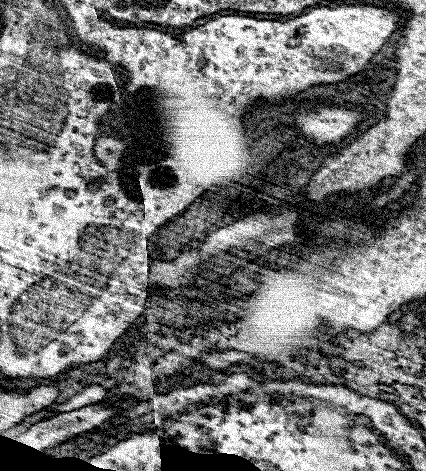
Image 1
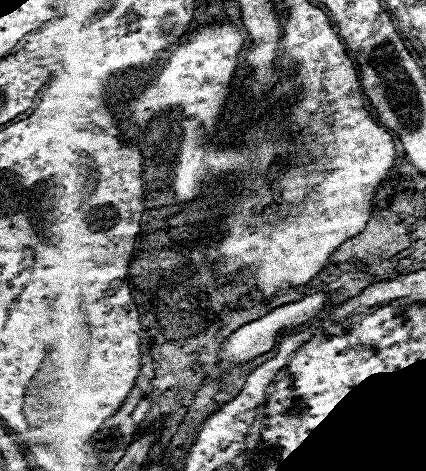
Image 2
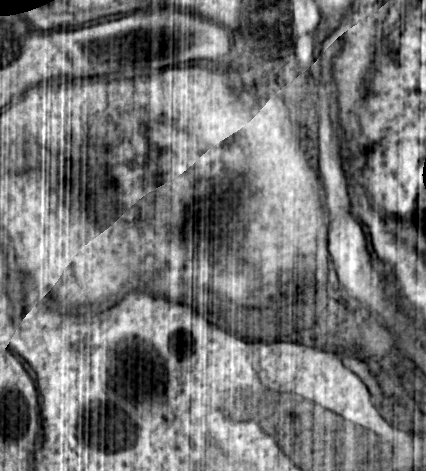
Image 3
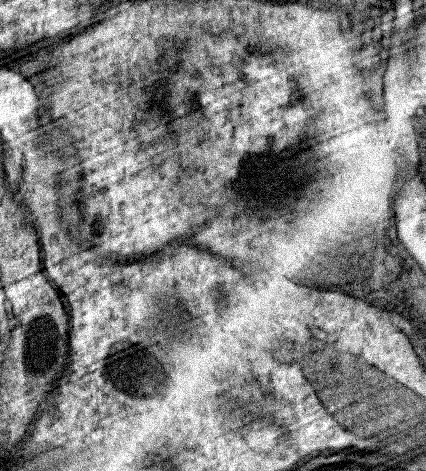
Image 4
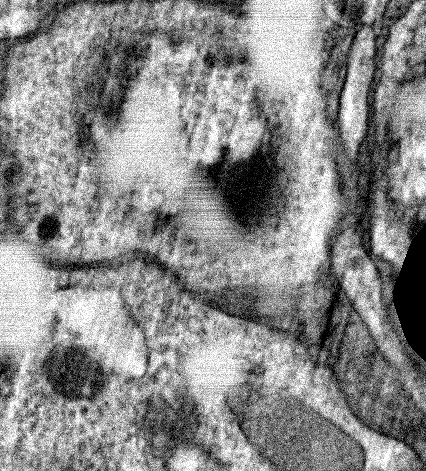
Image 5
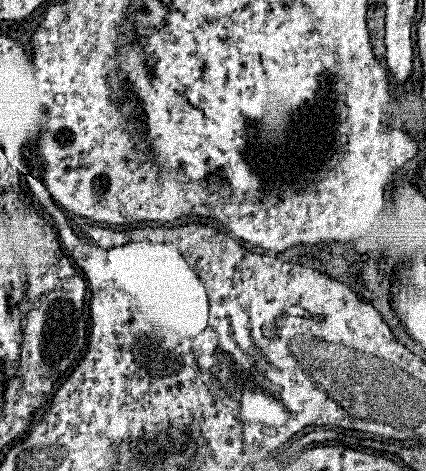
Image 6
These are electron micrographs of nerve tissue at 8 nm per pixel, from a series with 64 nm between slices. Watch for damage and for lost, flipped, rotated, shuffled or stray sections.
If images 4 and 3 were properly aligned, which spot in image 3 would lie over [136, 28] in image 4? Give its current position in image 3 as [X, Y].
[41, 110]

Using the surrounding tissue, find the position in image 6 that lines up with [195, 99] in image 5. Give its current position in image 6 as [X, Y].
[238, 49]

